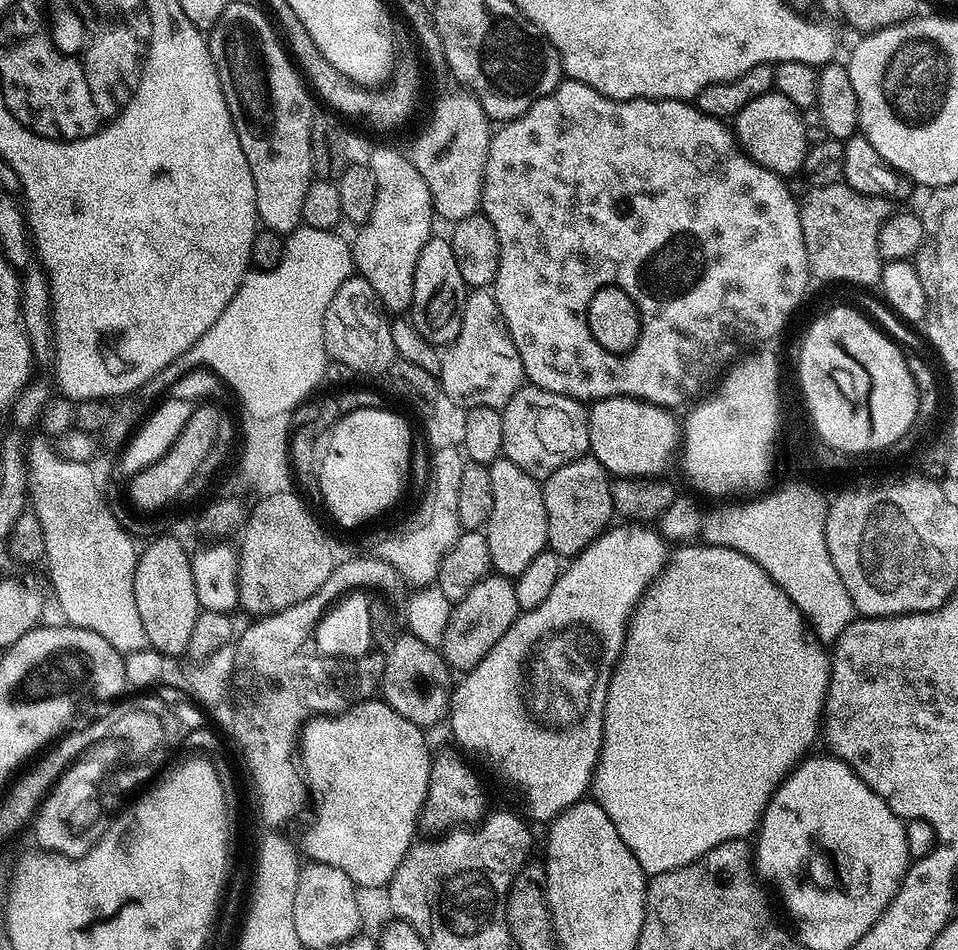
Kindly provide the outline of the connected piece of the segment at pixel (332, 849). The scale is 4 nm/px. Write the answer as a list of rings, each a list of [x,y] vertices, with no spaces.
[[[383,698],[361,699],[342,712],[313,718],[304,725],[298,736],[302,772],[311,799],[313,796],[320,800],[316,808],[316,825],[304,838],[309,861],[342,870],[342,874],[349,876],[361,889],[383,889],[387,885],[412,847],[412,834],[417,832],[420,814],[424,811],[433,758],[424,736],[425,729],[402,718],[402,714]]]

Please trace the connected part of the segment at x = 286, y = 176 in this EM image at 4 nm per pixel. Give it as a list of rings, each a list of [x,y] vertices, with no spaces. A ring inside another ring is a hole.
[[[230,2],[226,10],[222,10],[216,25],[207,33],[206,39],[218,82],[222,86],[222,94],[226,98],[226,106],[230,110],[230,118],[234,122],[234,130],[238,134],[238,142],[242,142],[242,154],[246,154],[246,162],[254,178],[259,223],[267,231],[287,234],[301,227],[302,202],[314,179],[310,146],[314,107],[312,108],[313,97],[301,73],[290,59],[273,21],[269,17],[268,20],[252,4]]]

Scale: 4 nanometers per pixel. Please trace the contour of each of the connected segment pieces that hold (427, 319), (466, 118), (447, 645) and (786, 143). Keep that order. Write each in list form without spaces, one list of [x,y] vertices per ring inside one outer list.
[[[434,234],[426,242],[426,246],[422,246],[422,254],[418,254],[418,262],[414,266],[410,319],[418,334],[422,334],[422,338],[437,346],[451,344],[462,326],[462,310],[469,291],[469,287],[462,280],[461,271],[458,270],[449,237]]]
[[[471,94],[439,97],[435,103],[436,109],[428,125],[412,144],[410,159],[418,174],[426,178],[426,186],[430,186],[435,215],[445,216],[448,222],[455,222],[479,209],[484,167],[493,129],[488,115]]]
[[[490,574],[482,578],[482,582],[478,582],[478,586],[470,590],[470,594],[466,594],[466,598],[455,601],[450,620],[446,622],[442,641],[444,663],[449,669],[456,671],[457,668],[457,673],[460,674],[478,666],[478,662],[486,658],[494,642],[498,642],[498,638],[502,638],[506,630],[510,630],[510,626],[521,611],[516,597],[515,583],[509,577]]]
[[[775,90],[746,102],[734,118],[734,135],[736,143],[743,148],[752,160],[766,166],[771,172],[785,178],[799,173],[804,166],[804,159],[810,147],[808,132],[804,129],[801,109],[795,108],[781,92]]]

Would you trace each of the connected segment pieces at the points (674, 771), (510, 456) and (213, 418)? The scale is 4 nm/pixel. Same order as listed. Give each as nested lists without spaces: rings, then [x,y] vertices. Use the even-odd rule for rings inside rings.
[[[688,542],[676,549],[669,555],[664,569],[645,589],[628,619],[624,648],[620,651],[620,660],[608,683],[600,756],[596,759],[590,783],[591,799],[602,806],[602,810],[606,810],[606,818],[614,822],[618,838],[626,842],[630,854],[638,858],[638,866],[642,866],[648,878],[678,870],[702,858],[702,854],[714,850],[714,846],[751,837],[759,829],[760,820],[766,806],[772,801],[776,787],[809,755],[808,747],[818,740],[828,679],[832,673],[829,649],[808,627],[807,620],[798,606],[794,606],[786,590],[782,590],[782,586],[778,586],[778,582],[774,582],[774,578],[770,578],[770,574],[766,574],[758,562],[746,554],[738,554],[738,550],[703,542]]]
[[[525,386],[516,391],[510,398],[510,402],[505,404],[501,411],[502,420],[502,448],[503,459],[514,462],[514,466],[518,466],[522,470],[526,470],[526,474],[530,474],[535,480],[541,482],[547,480],[550,474],[554,474],[554,470],[558,470],[562,466],[566,466],[572,460],[577,460],[579,456],[585,455],[589,451],[588,447],[588,408],[579,400],[571,400],[568,396],[562,394],[554,394],[550,390],[542,390],[541,388],[533,388]]]
[[[200,402],[193,407],[182,434],[178,434],[174,446],[170,446],[170,450],[166,450],[166,454],[162,454],[158,462],[146,466],[138,475],[127,481],[128,496],[142,511],[148,514],[156,513],[158,505],[166,503],[168,496],[176,496],[176,492],[180,492],[180,489],[187,485],[186,478],[191,478],[193,466],[199,463],[208,448],[208,434],[216,432],[222,423],[219,410],[208,403],[212,402]]]

